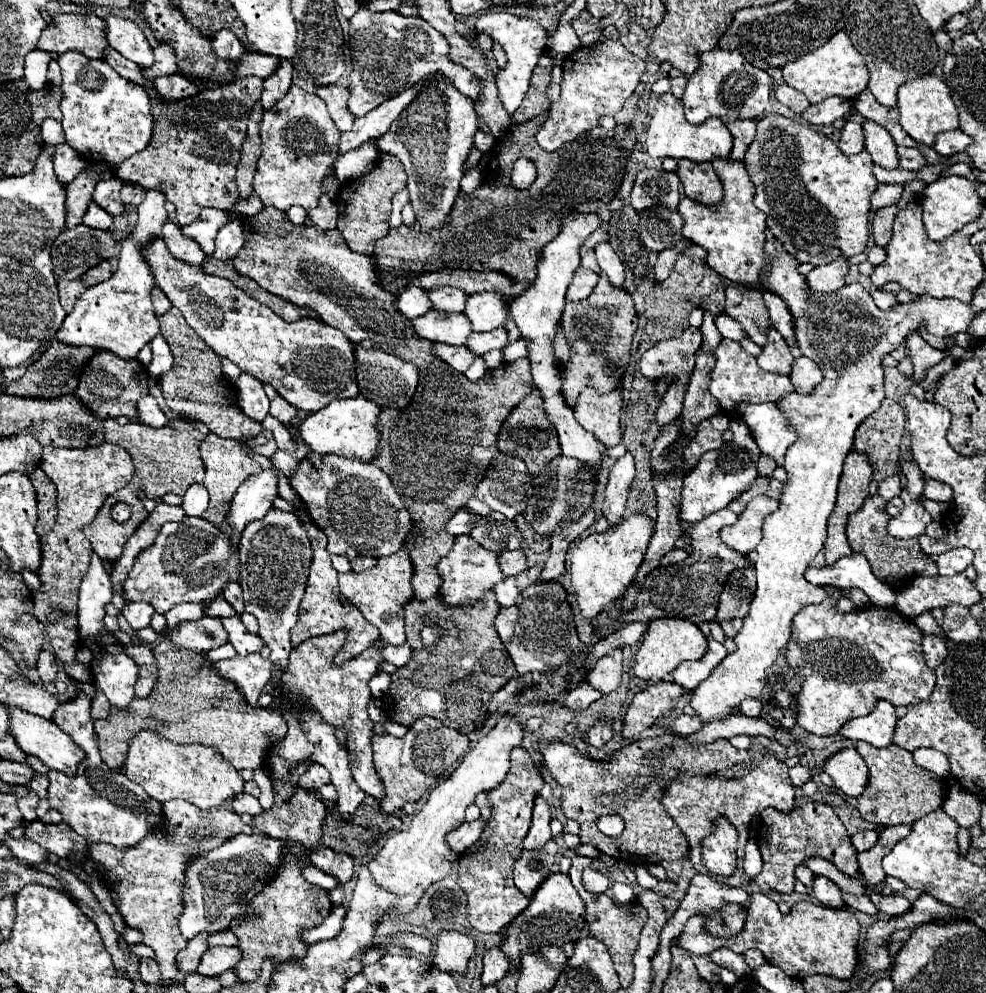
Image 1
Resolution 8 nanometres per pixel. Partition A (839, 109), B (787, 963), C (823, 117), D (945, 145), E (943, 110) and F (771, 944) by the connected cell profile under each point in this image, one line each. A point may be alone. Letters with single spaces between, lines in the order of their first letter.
A C
B F
D
E

